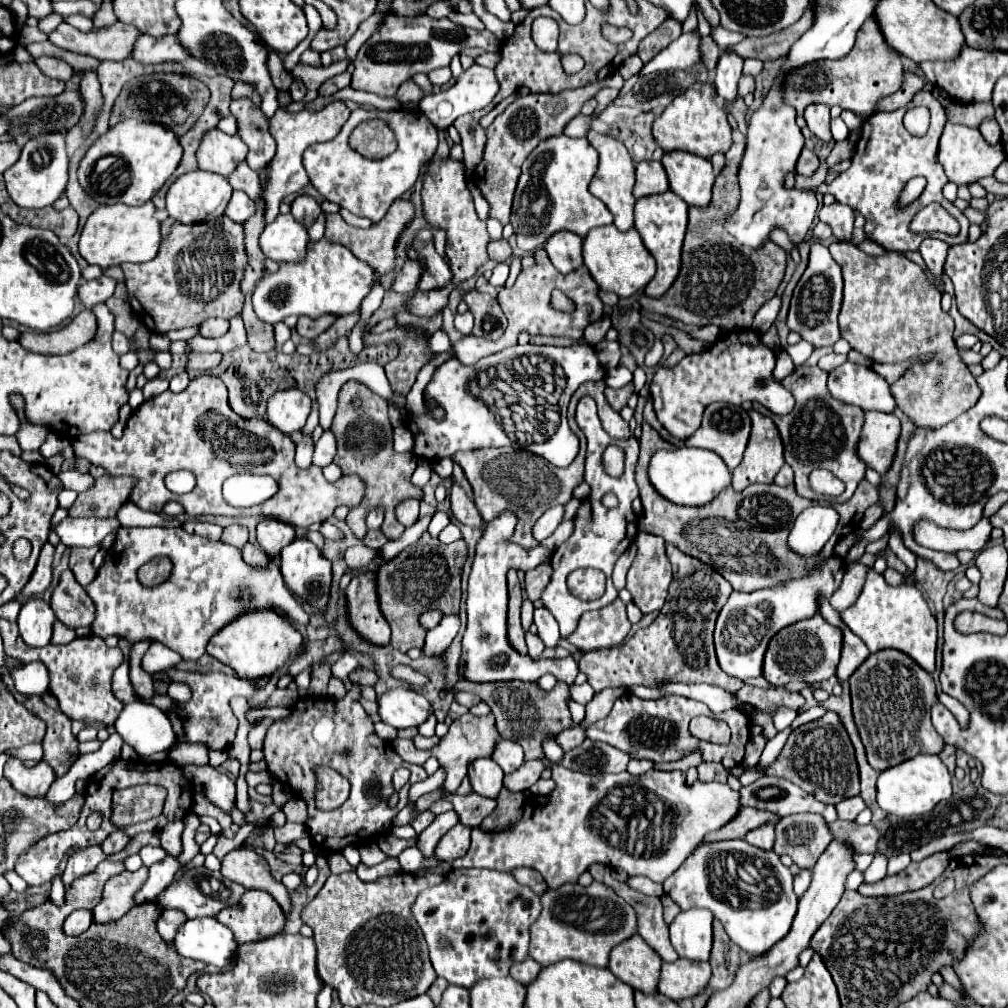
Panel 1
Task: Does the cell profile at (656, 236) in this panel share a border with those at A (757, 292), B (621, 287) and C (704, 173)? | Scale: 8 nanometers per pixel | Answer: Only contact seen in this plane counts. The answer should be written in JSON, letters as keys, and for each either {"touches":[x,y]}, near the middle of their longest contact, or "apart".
{"A":{"touches":[680,260]},"B":{"touches":[650,254]},"C":{"touches":[679,196]}}

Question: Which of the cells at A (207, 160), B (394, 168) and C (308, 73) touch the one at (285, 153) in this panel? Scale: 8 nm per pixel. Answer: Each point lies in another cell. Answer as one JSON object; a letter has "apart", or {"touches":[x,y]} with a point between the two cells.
{"A":"apart","B":{"touches":[320,142]},"C":{"touches":[295,112]}}

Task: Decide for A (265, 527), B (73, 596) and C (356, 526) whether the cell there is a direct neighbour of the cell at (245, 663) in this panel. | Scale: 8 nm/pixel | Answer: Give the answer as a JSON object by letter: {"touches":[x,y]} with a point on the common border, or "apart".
{"A":"apart","B":"apart","C":"apart"}

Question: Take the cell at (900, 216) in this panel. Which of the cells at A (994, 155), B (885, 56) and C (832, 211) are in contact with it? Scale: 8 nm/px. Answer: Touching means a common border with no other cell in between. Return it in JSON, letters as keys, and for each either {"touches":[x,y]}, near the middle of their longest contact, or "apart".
{"A":{"touches":[936,153]},"B":{"touches":[870,115]},"C":{"touches":[847,205]}}

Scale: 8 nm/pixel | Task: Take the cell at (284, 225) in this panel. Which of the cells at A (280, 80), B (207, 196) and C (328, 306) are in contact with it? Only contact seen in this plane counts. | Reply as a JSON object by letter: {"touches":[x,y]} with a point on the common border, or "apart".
{"A":"apart","B":"apart","C":{"touches":[297,260]}}

